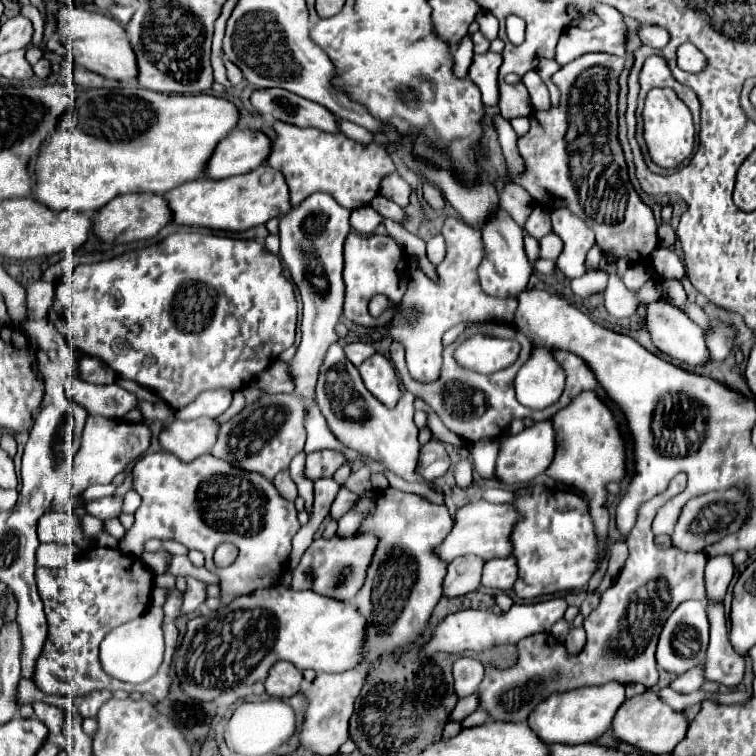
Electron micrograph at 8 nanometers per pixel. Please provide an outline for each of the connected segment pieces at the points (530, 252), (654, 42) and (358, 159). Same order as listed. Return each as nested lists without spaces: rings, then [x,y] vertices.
[[[525,234],[525,252],[531,262],[535,262],[539,258],[539,242],[529,234]]]
[[[643,26],[639,30],[639,36],[643,44],[649,44],[651,48],[661,48],[661,46],[667,46],[669,42],[669,34],[661,26]]]
[[[275,122],[273,130],[277,132],[277,138],[273,142],[273,150],[271,150],[269,158],[267,158],[267,164],[271,168],[279,170],[287,178],[287,186],[289,186],[289,194],[291,194],[291,204],[293,206],[297,206],[311,192],[327,192],[327,194],[331,194],[337,200],[337,204],[341,204],[341,206],[345,206],[349,210],[367,206],[377,196],[379,182],[387,174],[391,174],[395,170],[393,160],[389,158],[385,148],[376,143],[365,146],[353,142],[342,133],[329,134],[321,132],[321,130],[315,130],[315,128],[299,128],[299,126],[287,124],[287,122]]]

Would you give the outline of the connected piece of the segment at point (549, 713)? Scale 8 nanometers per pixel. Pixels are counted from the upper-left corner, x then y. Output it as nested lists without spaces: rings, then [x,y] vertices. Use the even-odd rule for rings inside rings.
[[[607,682],[603,686],[587,686],[563,694],[551,694],[535,710],[531,710],[527,724],[547,744],[583,744],[599,738],[611,728],[611,720],[625,700],[625,686],[619,682]]]

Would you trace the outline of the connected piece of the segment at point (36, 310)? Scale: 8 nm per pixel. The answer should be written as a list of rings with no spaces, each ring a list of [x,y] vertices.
[[[39,280],[39,282],[25,286],[25,290],[27,290],[27,304],[29,304],[33,318],[37,318],[37,320],[45,318],[49,306],[53,302],[53,294],[55,294],[53,284]]]

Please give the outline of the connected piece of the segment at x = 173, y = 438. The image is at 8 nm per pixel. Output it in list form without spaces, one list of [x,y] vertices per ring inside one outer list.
[[[197,418],[191,422],[175,420],[159,434],[159,444],[163,450],[175,454],[183,462],[191,462],[209,452],[215,444],[219,424],[211,418]]]

